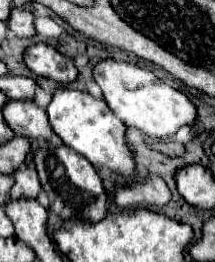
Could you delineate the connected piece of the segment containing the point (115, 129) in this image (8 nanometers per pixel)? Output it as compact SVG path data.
M57 88L47 106L47 114L53 132L63 140L63 144L85 156L95 168L109 168L121 174L127 182L135 178L135 158L125 140L125 126L103 100L93 98L89 92Z

